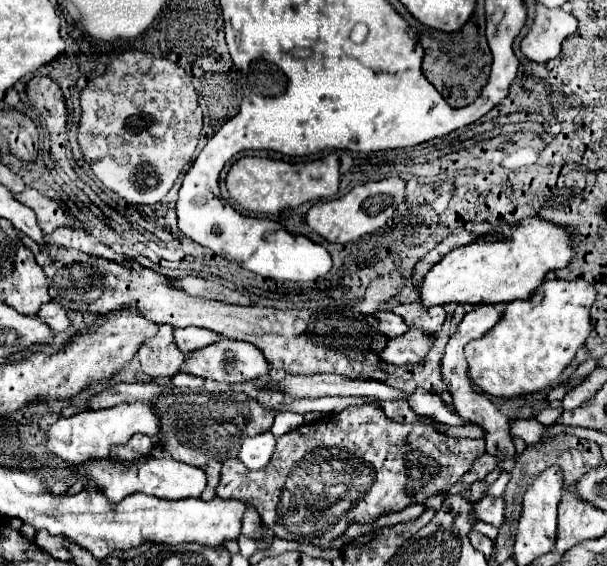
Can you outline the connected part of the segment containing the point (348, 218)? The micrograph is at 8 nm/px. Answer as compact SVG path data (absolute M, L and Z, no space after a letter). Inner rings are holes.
M402 178L366 182L366 184L352 188L348 194L344 194L336 200L314 204L306 214L306 222L324 240L346 244L346 242L358 240L360 236L370 234L370 232L378 230L380 226L384 226L402 202L404 202L404 180Z

